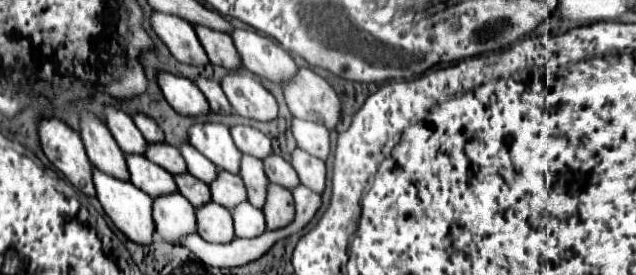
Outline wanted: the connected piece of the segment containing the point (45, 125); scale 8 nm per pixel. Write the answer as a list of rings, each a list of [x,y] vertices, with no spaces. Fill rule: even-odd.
[[[57,118],[39,120],[39,138],[49,162],[87,196],[95,196],[93,164],[85,154],[81,136]]]

